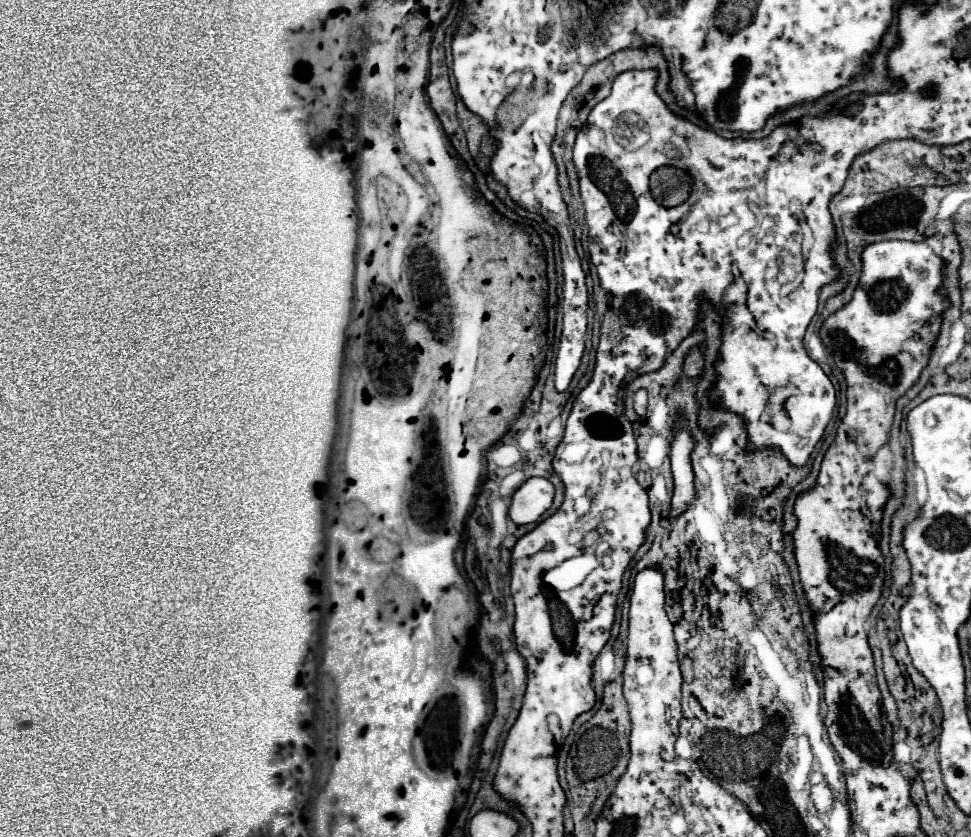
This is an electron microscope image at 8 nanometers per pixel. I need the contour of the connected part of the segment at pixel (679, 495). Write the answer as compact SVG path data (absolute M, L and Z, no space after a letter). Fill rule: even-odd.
M679 426L671 444L671 468L675 478L675 494L671 502L673 516L687 510L687 506L693 502L693 468L689 460L691 448L693 448L691 434L683 426Z

